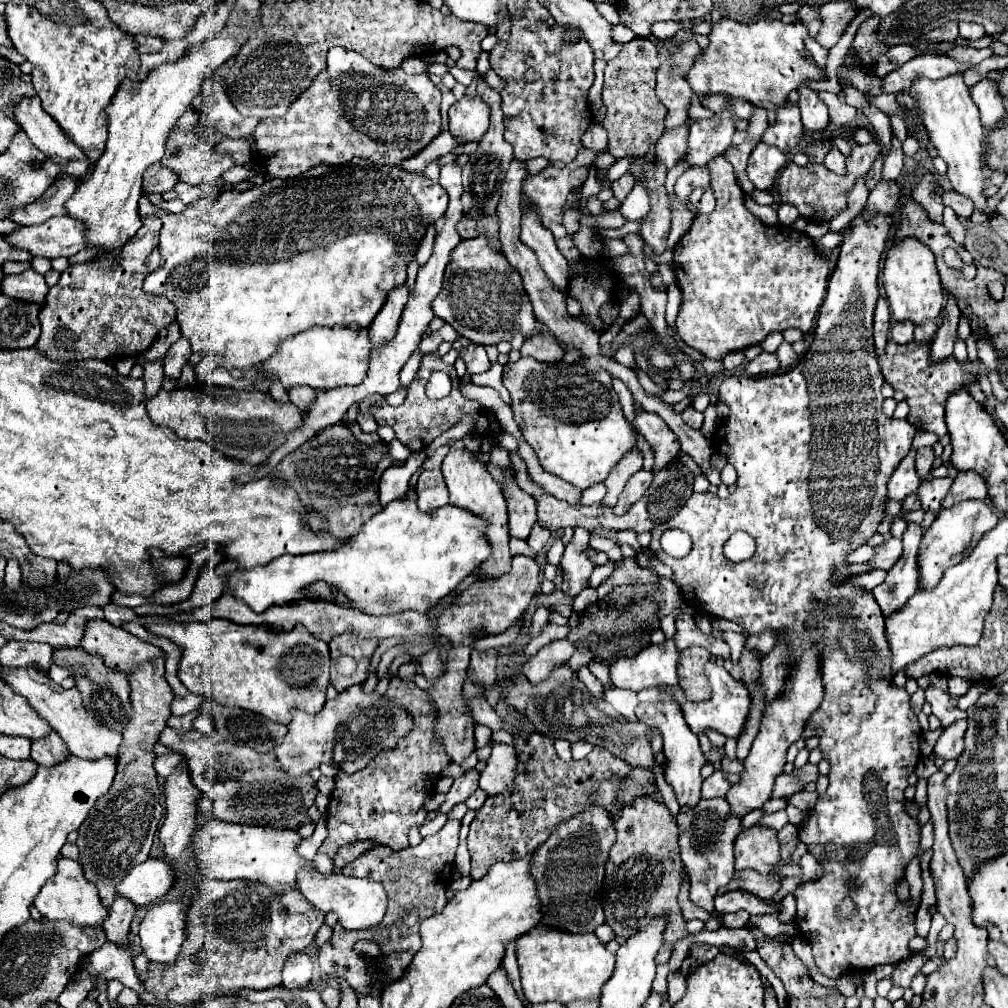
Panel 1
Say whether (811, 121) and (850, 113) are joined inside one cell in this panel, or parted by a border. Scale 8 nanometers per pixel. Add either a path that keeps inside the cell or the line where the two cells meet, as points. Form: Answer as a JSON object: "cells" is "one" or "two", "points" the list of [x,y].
{"cells":"two","points":[[818,92],[818,96],[824,101],[824,104],[826,104],[826,106],[828,106],[829,108],[830,124]]}

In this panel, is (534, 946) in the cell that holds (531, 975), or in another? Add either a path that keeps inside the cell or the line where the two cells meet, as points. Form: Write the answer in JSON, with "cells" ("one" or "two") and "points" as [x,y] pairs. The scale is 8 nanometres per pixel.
{"cells":"one","points":[[532,961]]}

